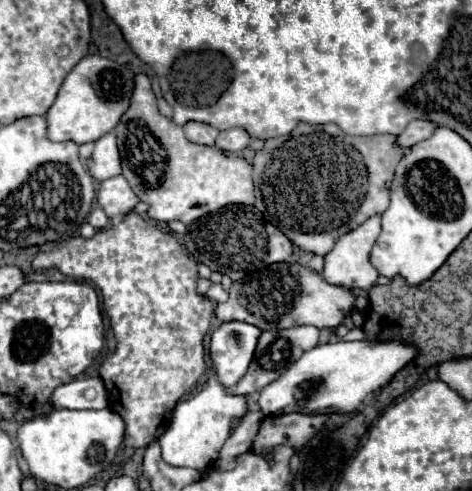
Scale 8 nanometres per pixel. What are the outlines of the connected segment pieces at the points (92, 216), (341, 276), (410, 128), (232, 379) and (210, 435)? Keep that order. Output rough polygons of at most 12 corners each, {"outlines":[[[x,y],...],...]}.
{"outlines":[[[101,207],[89,213],[89,221],[95,229],[109,225],[109,217]],[[381,217],[345,233],[325,255],[323,279],[369,289],[377,269],[369,261]],[[415,119],[397,137],[397,145],[411,147],[435,133],[439,125]],[[221,323],[209,355],[217,379],[233,387],[247,371],[259,329]],[[209,381],[159,437],[169,465],[209,469],[245,395]]]}

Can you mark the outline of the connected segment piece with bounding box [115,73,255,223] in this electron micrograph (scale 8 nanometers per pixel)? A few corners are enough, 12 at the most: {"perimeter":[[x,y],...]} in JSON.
{"perimeter":[[135,75],[123,177],[153,221],[255,203],[243,157],[187,141]]}

